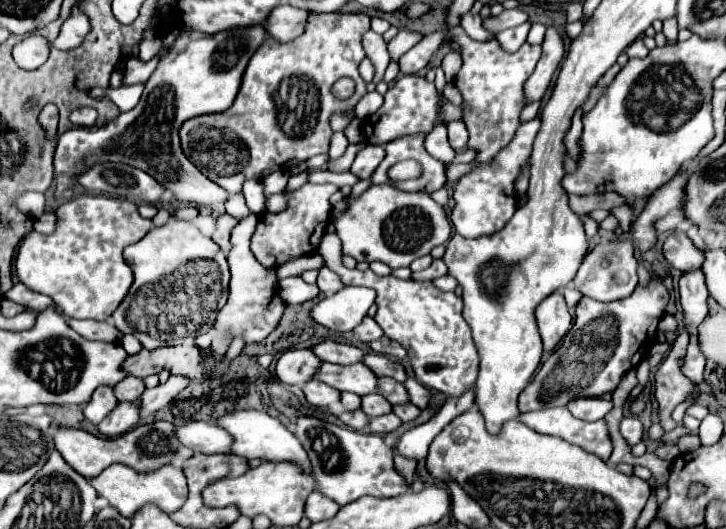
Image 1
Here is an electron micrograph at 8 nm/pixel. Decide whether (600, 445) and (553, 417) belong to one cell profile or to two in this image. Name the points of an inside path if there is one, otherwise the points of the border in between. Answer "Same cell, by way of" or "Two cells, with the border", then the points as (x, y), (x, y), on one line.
Same cell, by way of (571, 439)

